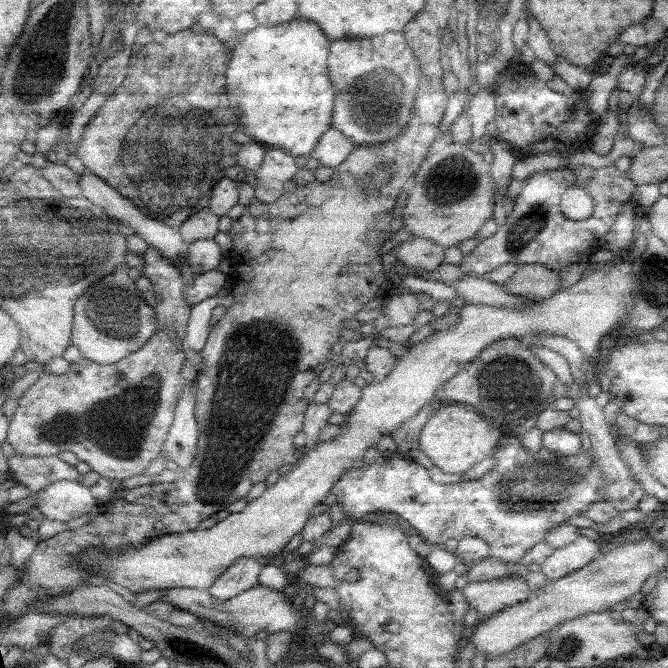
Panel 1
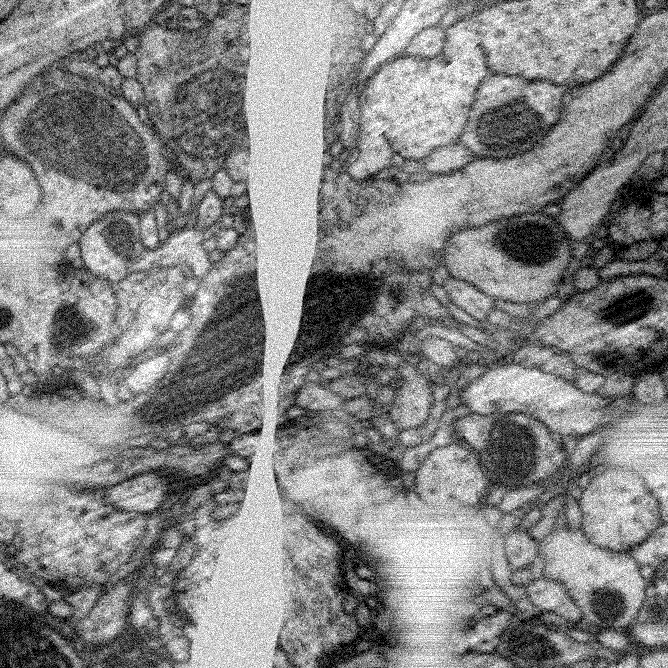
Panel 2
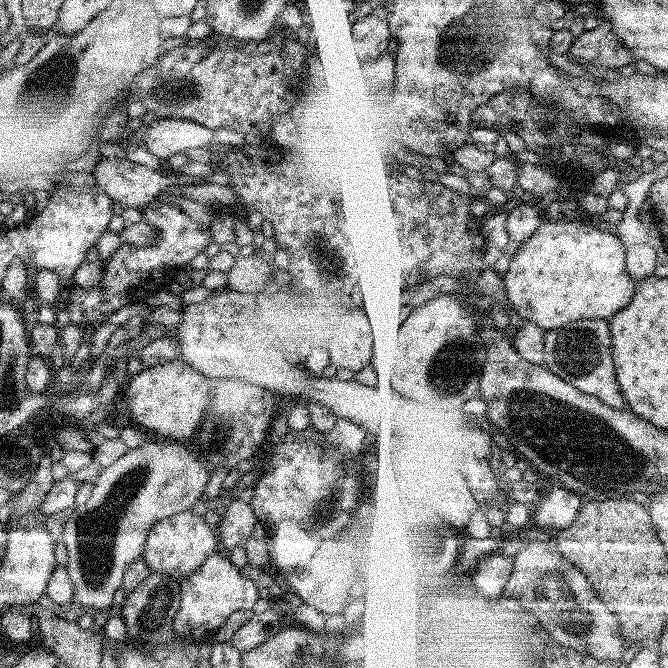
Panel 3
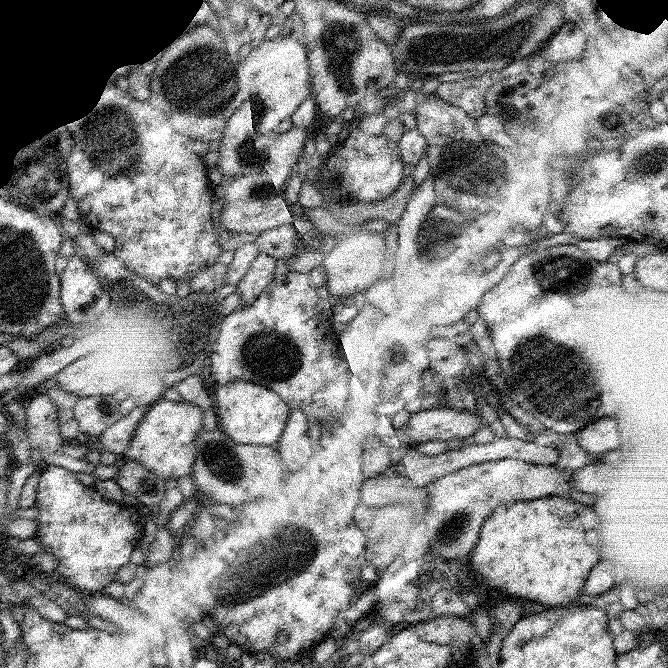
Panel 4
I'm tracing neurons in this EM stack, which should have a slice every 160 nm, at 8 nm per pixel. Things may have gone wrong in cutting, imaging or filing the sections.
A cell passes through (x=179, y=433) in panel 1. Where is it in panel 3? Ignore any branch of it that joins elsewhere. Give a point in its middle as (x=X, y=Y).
(x=167, y=136)

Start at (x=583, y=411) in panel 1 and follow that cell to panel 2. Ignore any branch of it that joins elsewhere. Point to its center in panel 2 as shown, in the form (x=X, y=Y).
(x=548, y=595)

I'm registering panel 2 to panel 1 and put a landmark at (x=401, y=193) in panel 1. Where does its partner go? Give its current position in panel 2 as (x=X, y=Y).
(x=484, y=233)

